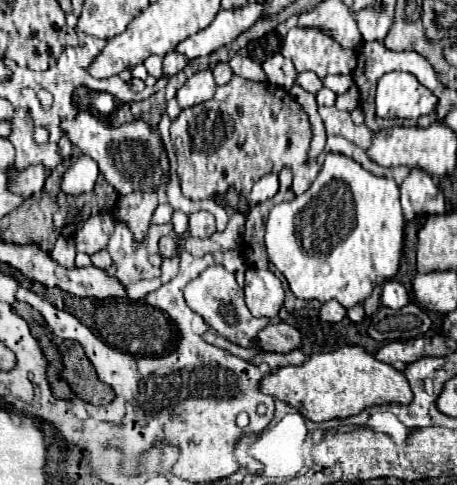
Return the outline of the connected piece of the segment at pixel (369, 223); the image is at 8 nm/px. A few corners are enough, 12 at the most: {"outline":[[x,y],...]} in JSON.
{"outline":[[329,153],[267,217],[299,299],[363,303],[399,269],[399,187]]}

